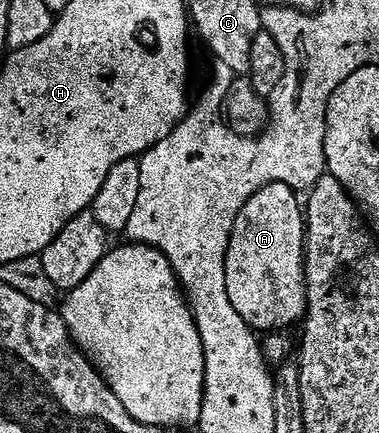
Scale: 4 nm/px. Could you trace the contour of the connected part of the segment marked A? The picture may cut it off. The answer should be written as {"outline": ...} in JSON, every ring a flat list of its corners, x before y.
{"outline":[[268,184,260,188,239,210,225,259,227,298,235,306,235,314,243,318,258,334,277,334,289,330,307,311,305,299,305,214,298,193,285,184]]}

